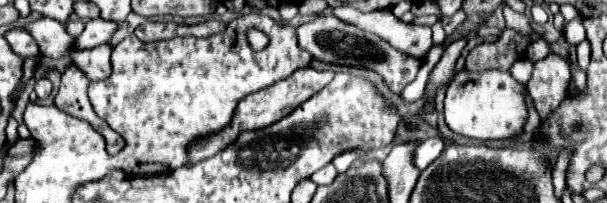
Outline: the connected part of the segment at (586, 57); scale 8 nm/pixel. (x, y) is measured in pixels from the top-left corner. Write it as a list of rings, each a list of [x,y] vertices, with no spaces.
[[[587,39],[576,46],[576,54],[577,64],[582,70],[586,72],[590,63],[591,56],[591,47]]]

